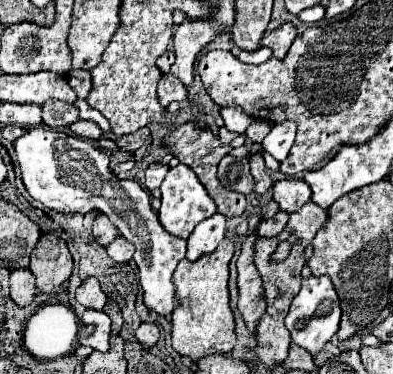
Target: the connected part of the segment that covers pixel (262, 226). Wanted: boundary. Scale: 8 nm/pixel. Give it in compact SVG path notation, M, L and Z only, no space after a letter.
M278 211L272 219L258 223L258 235L260 237L276 237L276 235L282 233L282 229L286 227L286 223L288 223L288 213Z

